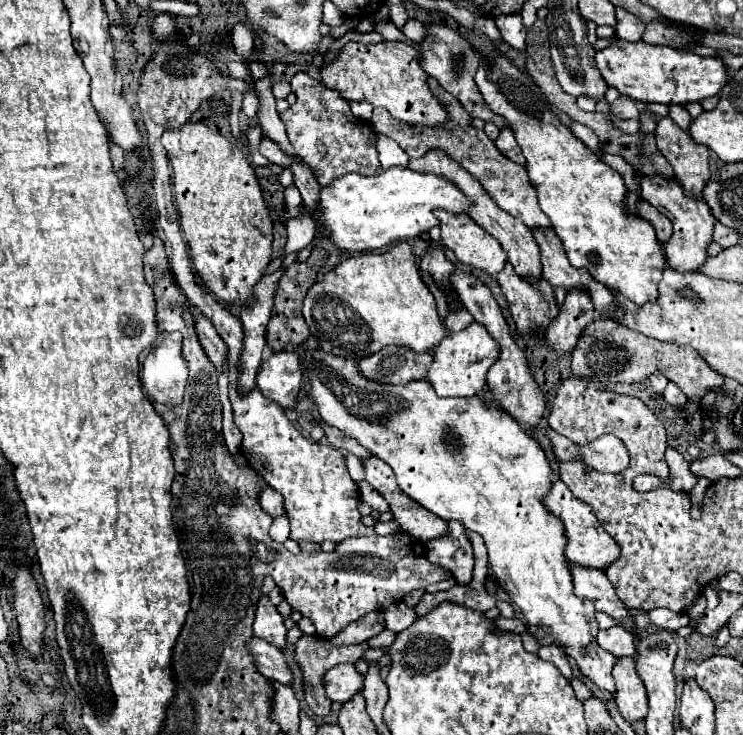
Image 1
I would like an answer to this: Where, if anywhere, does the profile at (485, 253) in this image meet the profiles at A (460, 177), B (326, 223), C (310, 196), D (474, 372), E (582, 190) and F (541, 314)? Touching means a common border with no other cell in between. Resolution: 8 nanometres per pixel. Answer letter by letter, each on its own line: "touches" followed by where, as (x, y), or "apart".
A: touches (489, 234)
B: touches (448, 212)
C: apart
D: apart
E: apart
F: touches (502, 269)

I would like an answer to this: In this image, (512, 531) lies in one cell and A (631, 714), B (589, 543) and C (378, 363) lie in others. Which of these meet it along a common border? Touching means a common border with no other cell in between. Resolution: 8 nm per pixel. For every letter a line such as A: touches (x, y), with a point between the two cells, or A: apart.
A: touches (613, 678)
B: touches (557, 519)
C: touches (384, 383)

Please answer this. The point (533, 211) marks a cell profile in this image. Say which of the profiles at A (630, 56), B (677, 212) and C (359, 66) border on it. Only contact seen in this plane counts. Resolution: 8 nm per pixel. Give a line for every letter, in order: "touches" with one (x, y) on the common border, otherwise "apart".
A: apart
B: apart
C: touches (420, 125)

